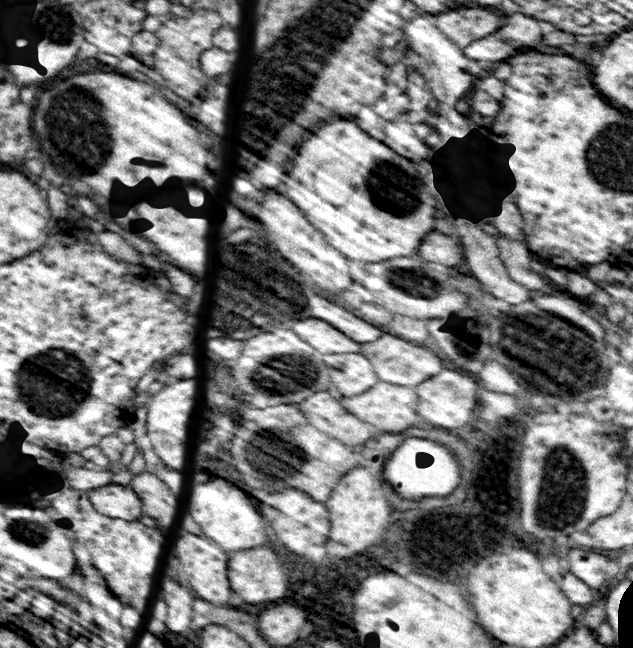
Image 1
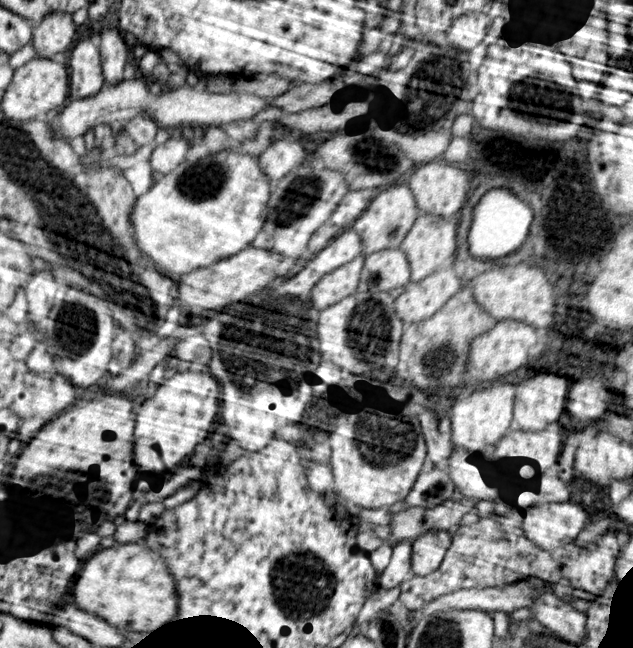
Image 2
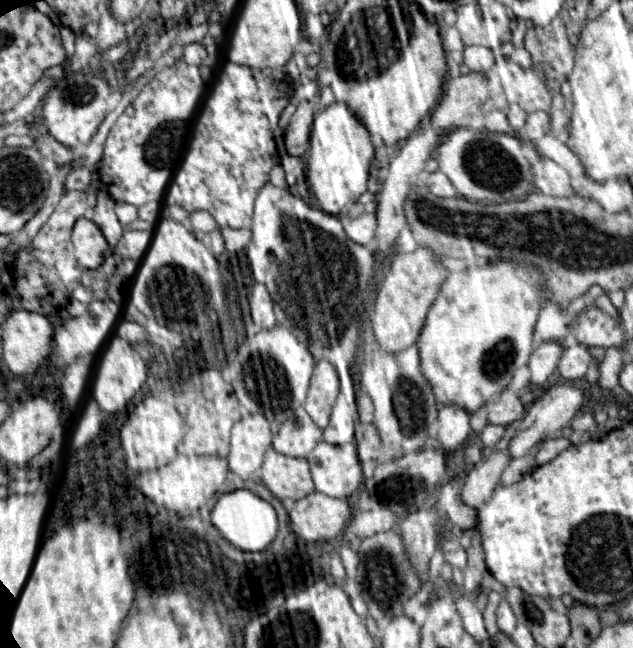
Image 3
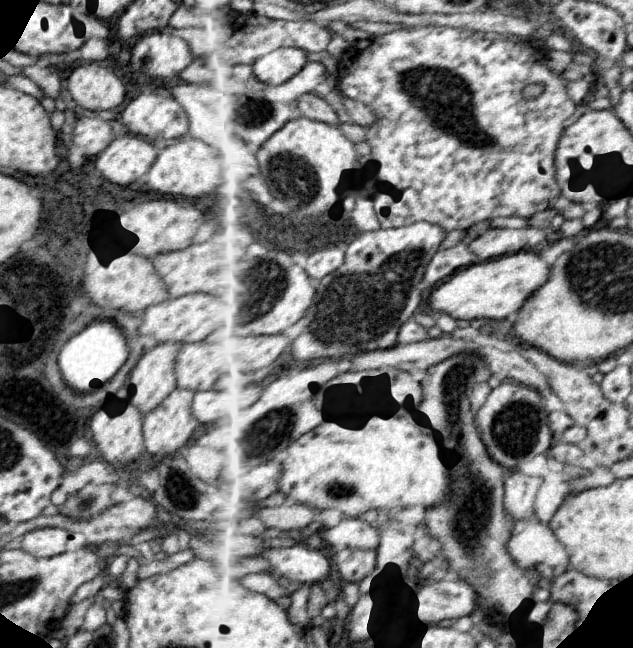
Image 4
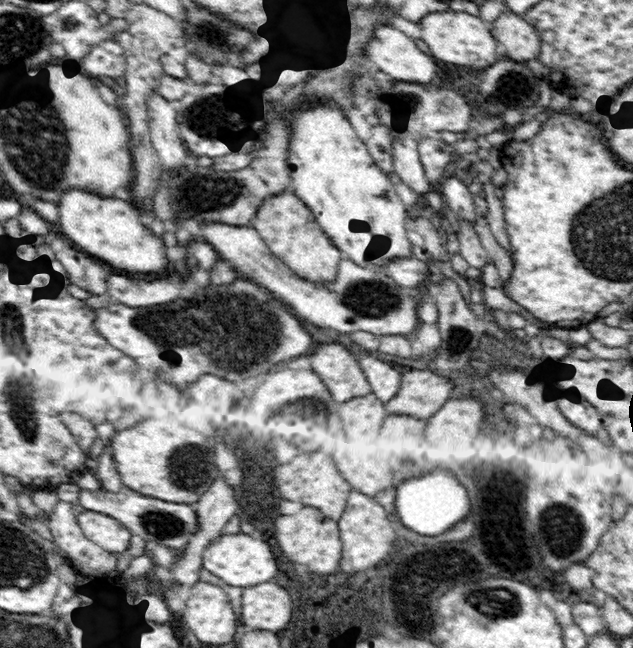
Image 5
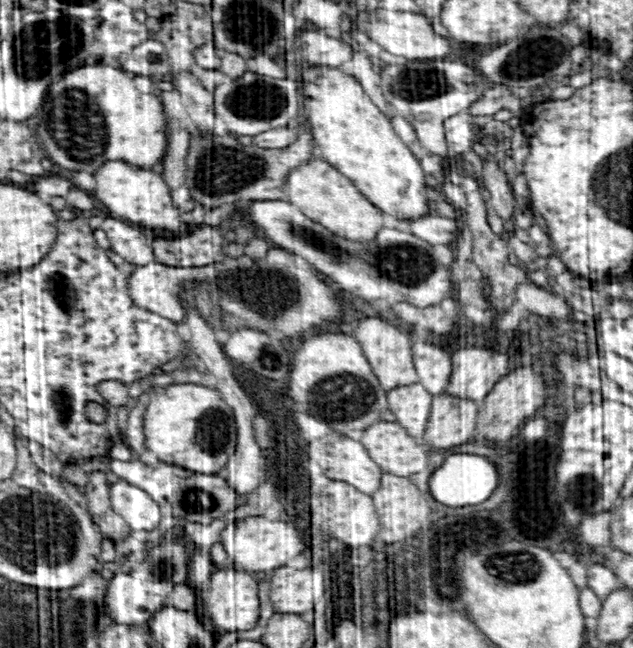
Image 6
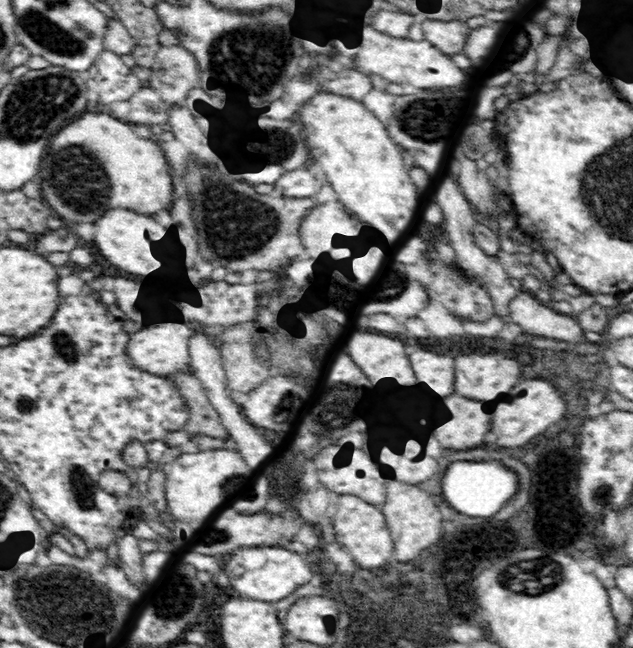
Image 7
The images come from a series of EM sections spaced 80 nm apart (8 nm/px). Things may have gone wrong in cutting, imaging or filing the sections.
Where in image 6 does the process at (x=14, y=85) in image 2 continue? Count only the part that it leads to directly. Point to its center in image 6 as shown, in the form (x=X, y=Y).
(x=486, y=17)

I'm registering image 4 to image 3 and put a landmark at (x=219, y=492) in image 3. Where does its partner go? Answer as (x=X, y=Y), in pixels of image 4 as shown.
(x=123, y=308)

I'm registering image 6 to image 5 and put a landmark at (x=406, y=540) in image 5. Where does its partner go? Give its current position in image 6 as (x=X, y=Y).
(x=434, y=514)

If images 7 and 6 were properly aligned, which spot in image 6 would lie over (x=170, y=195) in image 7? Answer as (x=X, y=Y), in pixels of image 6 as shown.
(x=162, y=145)

